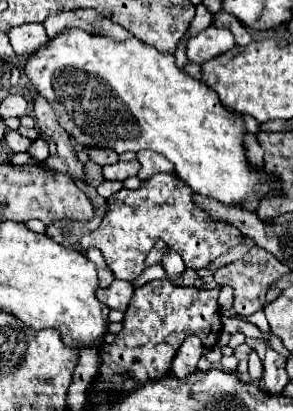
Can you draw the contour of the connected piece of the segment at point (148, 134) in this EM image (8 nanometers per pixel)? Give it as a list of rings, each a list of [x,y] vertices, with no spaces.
[[[71,27],[69,31],[61,31],[57,37],[53,37],[47,45],[33,51],[27,57],[23,71],[37,93],[45,97],[53,107],[61,127],[79,145],[113,149],[115,153],[137,153],[141,149],[153,149],[173,163],[177,177],[195,193],[213,197],[233,207],[243,207],[243,197],[249,191],[265,195],[273,189],[273,181],[267,179],[269,175],[265,171],[253,171],[249,161],[245,159],[245,125],[241,115],[225,109],[217,93],[211,91],[205,83],[177,69],[175,57],[171,53],[161,53],[155,47],[139,41],[137,37],[115,41],[111,37],[93,35],[83,29]]]

